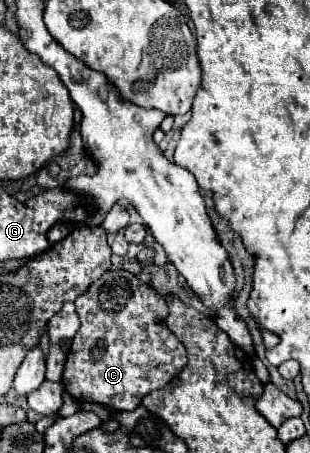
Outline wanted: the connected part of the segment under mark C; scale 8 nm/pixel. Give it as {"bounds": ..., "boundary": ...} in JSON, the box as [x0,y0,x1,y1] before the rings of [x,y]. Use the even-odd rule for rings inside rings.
{"bounds":[61,271,187,411],"boundary":[[[129,271],[103,273],[79,299],[75,299],[75,307],[77,315],[81,317],[81,327],[69,347],[61,381],[65,391],[71,393],[73,399],[81,403],[109,405],[115,411],[133,411],[141,405],[141,399],[149,391],[163,389],[187,365],[187,351],[183,343],[179,343],[179,339],[169,331],[165,323],[169,315],[165,299],[151,285],[143,283],[141,279],[137,281],[137,275]],[[151,295],[155,301],[153,307],[149,307]]]}

